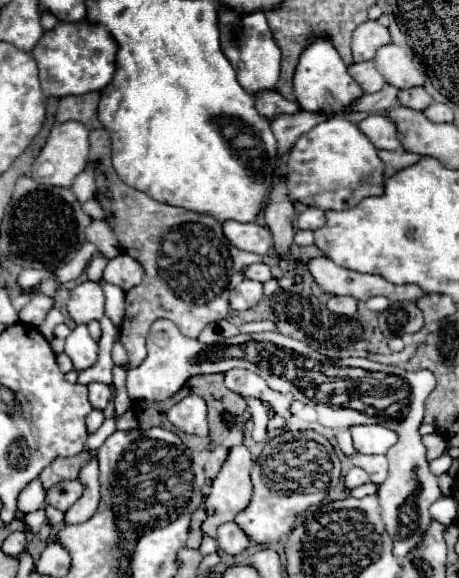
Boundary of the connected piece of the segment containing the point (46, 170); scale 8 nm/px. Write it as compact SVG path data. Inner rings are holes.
M63 122L51 128L51 134L33 162L33 180L51 186L71 186L75 176L81 174L87 166L89 156L89 132L81 122Z

